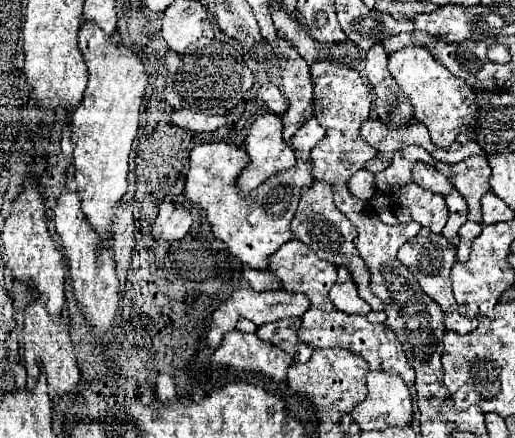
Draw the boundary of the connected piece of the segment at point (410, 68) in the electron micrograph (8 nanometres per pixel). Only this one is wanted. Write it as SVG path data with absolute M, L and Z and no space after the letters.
M408 46L398 50L390 56L388 70L402 92L410 98L416 118L428 128L432 142L438 148L448 148L456 142L462 130L468 130L468 126L474 124L474 116L478 112L478 104L474 102L476 92L464 80L452 76L444 66L440 66L440 62L436 62L424 46Z

